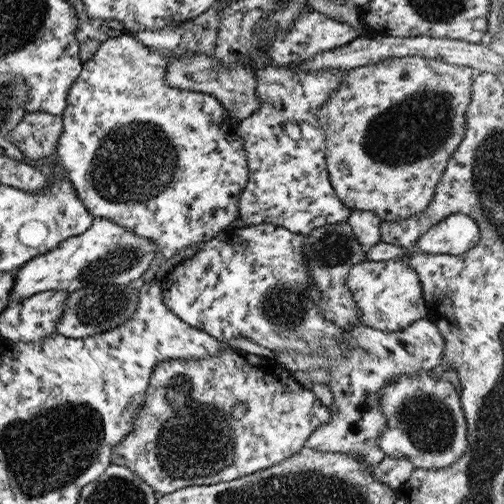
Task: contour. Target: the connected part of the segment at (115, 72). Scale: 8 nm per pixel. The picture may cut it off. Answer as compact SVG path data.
M122 34L99 43L92 58L83 61L82 73L70 87L68 103L61 115L63 131L57 144L58 160L68 170L69 180L75 186L78 198L84 203L88 212L95 218L114 221L118 226L129 228L129 231L135 232L138 236L153 240L159 248L158 258L164 263L178 251L188 249L189 246L201 246L228 228L239 216L240 195L249 177L247 154L242 137L237 133L236 127L226 120L226 110L222 103L211 94L170 86L164 79L166 68L166 58L152 52L134 36Z

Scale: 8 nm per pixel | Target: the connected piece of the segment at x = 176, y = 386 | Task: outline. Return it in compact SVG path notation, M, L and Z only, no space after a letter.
M230 348L230 351L226 349L226 351L221 351L214 356L207 356L206 358L163 359L154 367L144 403L138 410L138 416L133 420L133 428L130 434L127 434L124 440L114 448L111 463L128 467L136 476L144 480L150 488L153 488L156 494L167 495L187 486L208 486L236 480L241 476L260 472L265 468L281 463L306 446L308 438L310 438L315 429L321 424L326 424L328 420L330 420L329 409L319 402L311 390L302 386L295 379L290 369L286 369L272 357L267 357L266 355L258 356Z

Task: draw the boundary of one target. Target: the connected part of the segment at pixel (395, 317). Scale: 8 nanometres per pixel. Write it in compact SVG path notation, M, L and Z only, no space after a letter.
M401 260L362 261L352 266L346 284L354 304L358 308L360 325L366 325L380 332L400 332L424 317L428 308L418 274L412 270L409 262Z

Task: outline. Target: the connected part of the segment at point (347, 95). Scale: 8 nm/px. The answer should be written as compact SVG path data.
M428 56L392 57L371 65L364 65L348 71L342 77L341 85L331 94L331 97L318 111L317 121L326 135L327 171L336 196L349 208L373 212L381 221L396 222L410 218L422 212L434 196L437 184L440 182L444 169L450 157L456 152L466 130L466 111L471 101L471 88L476 71L472 67L448 64L440 59Z

